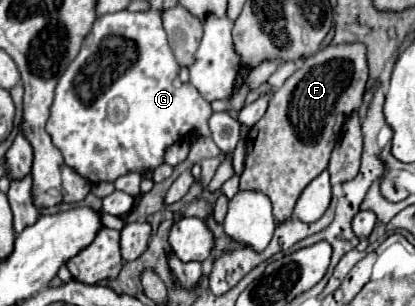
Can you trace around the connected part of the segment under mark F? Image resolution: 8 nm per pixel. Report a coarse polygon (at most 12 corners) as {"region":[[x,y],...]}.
{"region":[[367,46],[307,58],[247,134],[239,190],[277,224],[319,176],[369,80]]}

